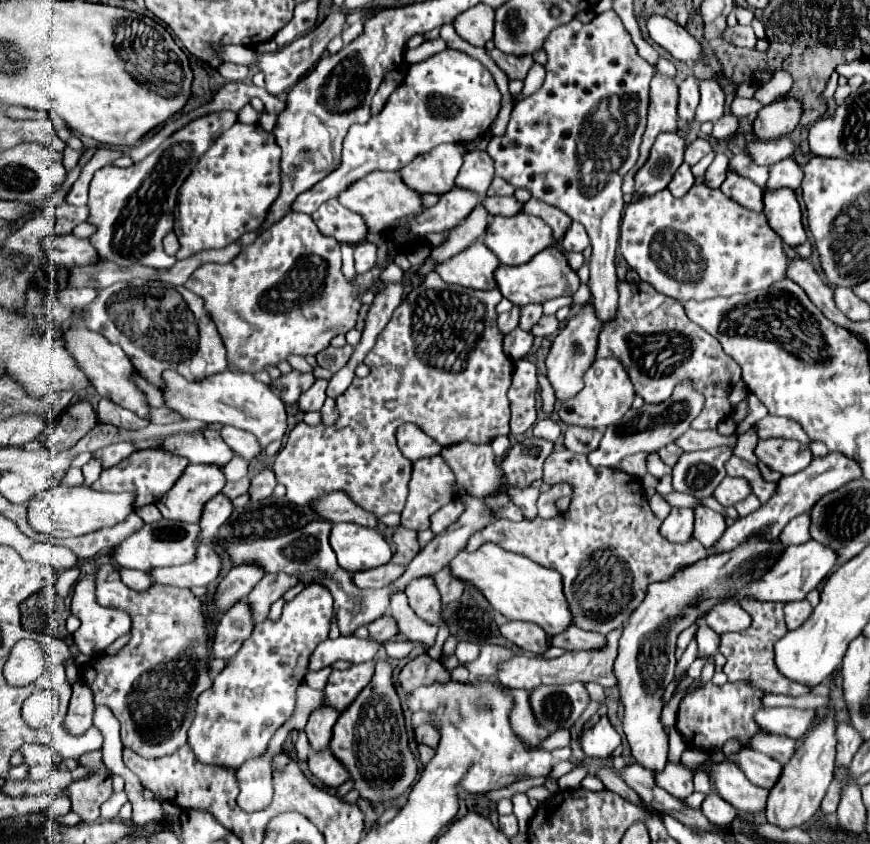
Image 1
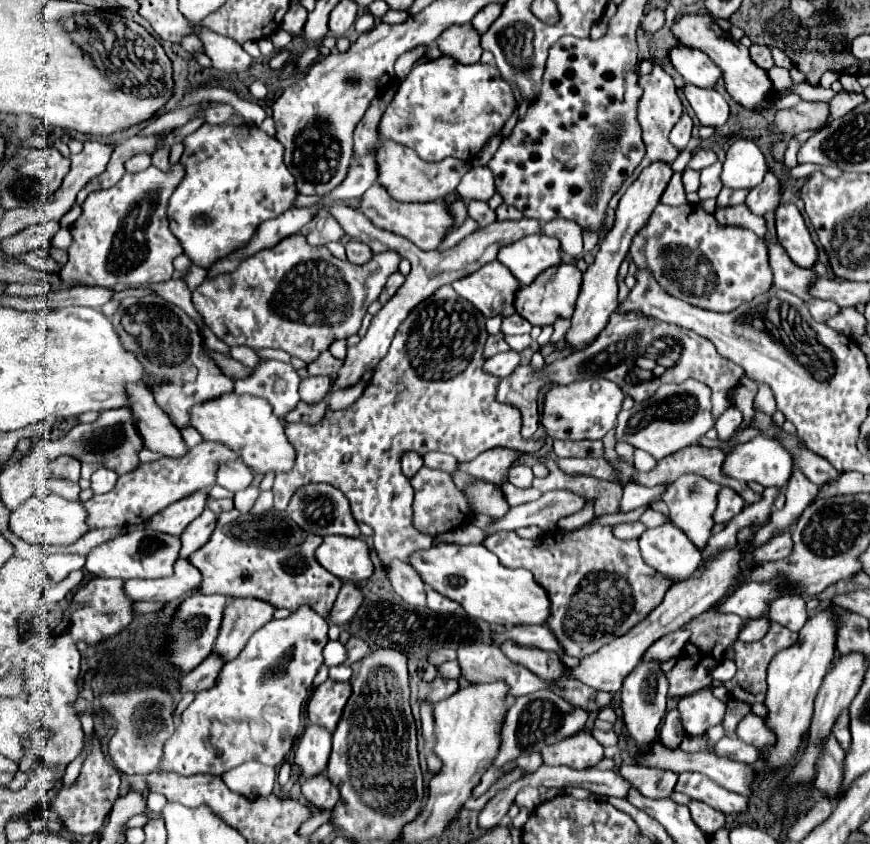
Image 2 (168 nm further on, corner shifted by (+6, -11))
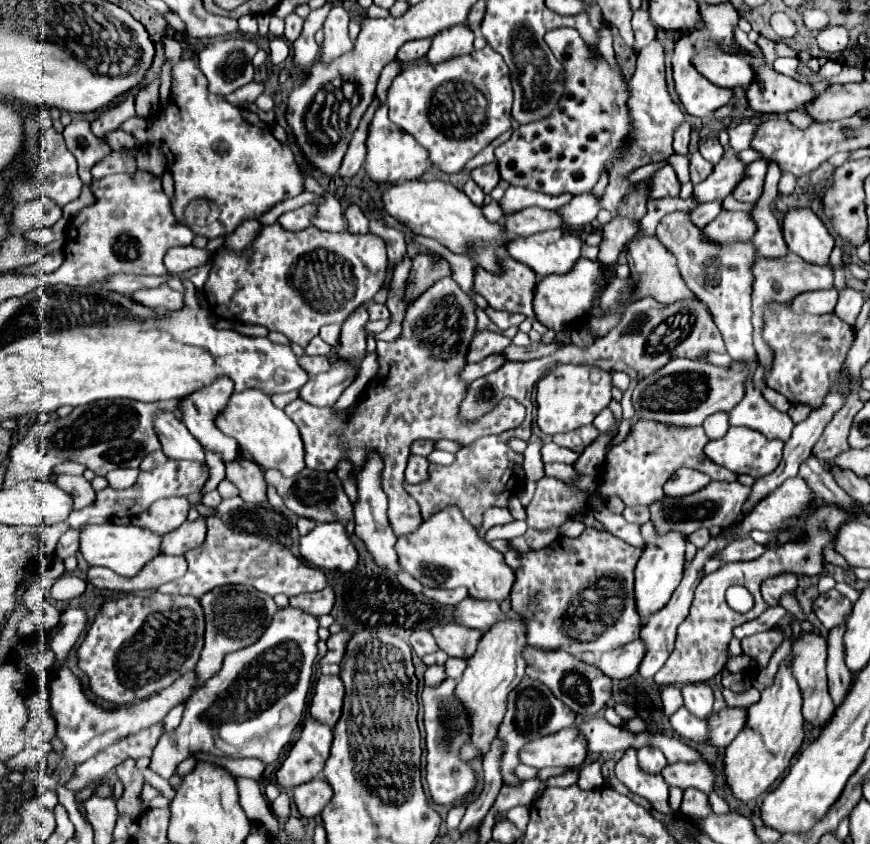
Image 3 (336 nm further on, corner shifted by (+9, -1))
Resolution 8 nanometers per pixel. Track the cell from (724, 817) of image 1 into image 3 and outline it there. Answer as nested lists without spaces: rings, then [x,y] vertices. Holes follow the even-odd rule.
[[[686,788],[684,796],[682,796],[680,812],[686,818],[704,818],[704,816],[708,816],[712,812],[710,802],[708,802],[708,794],[700,792],[698,788]]]

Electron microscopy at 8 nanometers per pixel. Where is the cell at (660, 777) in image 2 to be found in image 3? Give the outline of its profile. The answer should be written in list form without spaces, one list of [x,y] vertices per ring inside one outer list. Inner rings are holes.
[[[644,746],[638,750],[638,762],[642,766],[642,770],[646,772],[660,772],[666,766],[666,758],[660,752],[660,748],[654,746]]]

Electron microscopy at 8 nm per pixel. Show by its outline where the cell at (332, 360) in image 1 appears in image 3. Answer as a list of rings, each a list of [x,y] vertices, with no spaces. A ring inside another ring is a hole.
[[[314,336],[314,338],[308,342],[308,346],[304,348],[304,352],[310,354],[310,356],[316,356],[316,354],[324,354],[324,356],[328,356],[328,354],[332,352],[332,346],[326,344],[320,336]]]

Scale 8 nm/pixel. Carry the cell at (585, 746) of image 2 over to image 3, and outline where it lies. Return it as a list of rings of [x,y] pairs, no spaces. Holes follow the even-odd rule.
[[[574,726],[532,740],[520,750],[520,762],[532,768],[580,768],[584,758],[586,740]]]

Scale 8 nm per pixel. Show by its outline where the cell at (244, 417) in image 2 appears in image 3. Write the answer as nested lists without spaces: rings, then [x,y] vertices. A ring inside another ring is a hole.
[[[260,390],[234,392],[226,410],[218,416],[216,424],[226,436],[232,436],[240,444],[242,452],[248,454],[262,468],[276,468],[286,478],[306,468],[304,442],[298,432],[298,426],[286,416],[284,410],[276,408],[272,400]]]

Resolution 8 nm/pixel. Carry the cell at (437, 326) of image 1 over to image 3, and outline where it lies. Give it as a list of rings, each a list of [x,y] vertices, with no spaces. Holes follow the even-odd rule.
[[[450,276],[440,278],[434,286],[430,286],[426,292],[422,292],[422,296],[408,308],[402,326],[404,326],[404,330],[396,342],[390,342],[390,344],[378,342],[378,362],[380,362],[378,376],[368,384],[368,388],[366,388],[364,396],[360,398],[350,422],[344,422],[346,412],[334,414],[332,408],[318,408],[312,404],[304,404],[302,400],[294,400],[284,408],[284,412],[300,428],[300,434],[302,434],[302,440],[306,446],[306,466],[310,470],[334,470],[334,466],[342,458],[348,458],[350,462],[354,462],[356,472],[358,472],[372,448],[376,448],[382,454],[382,458],[386,462],[386,468],[382,472],[382,486],[384,486],[384,492],[388,494],[388,502],[390,502],[388,518],[390,518],[390,524],[392,524],[396,536],[414,532],[422,522],[420,508],[418,508],[416,500],[402,488],[404,468],[408,464],[410,444],[414,440],[418,440],[418,438],[428,438],[428,440],[448,438],[448,440],[454,440],[460,444],[470,444],[480,436],[500,434],[504,430],[520,426],[524,420],[524,414],[526,414],[524,406],[510,398],[510,400],[502,400],[500,406],[496,406],[490,414],[482,416],[476,422],[464,424],[458,418],[458,406],[466,394],[466,384],[460,380],[460,372],[466,366],[468,344],[476,332],[476,314],[474,314],[474,302],[470,300],[470,296],[466,292],[462,292],[460,286]]]

